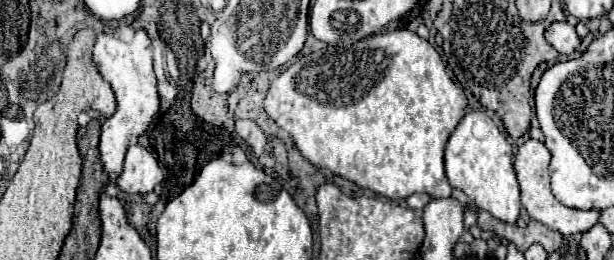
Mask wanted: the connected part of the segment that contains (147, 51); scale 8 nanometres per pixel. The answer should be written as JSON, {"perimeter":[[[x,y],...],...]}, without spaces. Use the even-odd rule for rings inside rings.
{"perimeter":[[[139,30],[129,42],[123,42],[121,38],[113,34],[97,36],[95,48],[93,48],[93,62],[99,70],[99,74],[111,84],[115,96],[117,96],[117,110],[111,118],[107,118],[101,126],[101,142],[99,152],[105,170],[109,172],[109,180],[115,182],[123,168],[123,158],[129,146],[131,136],[143,134],[151,122],[151,118],[159,112],[159,96],[157,96],[157,82],[153,74],[153,48],[151,40],[145,30]]]}

